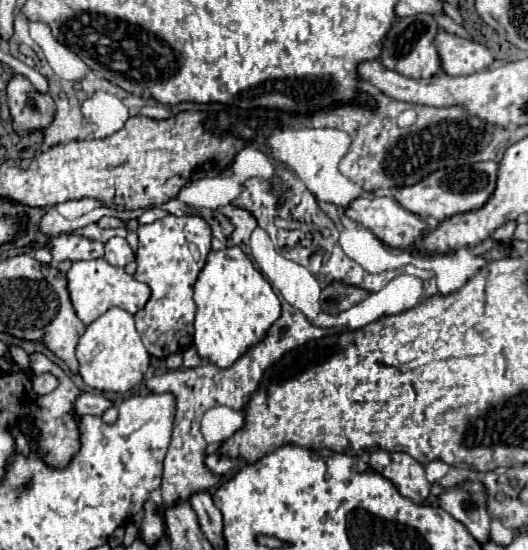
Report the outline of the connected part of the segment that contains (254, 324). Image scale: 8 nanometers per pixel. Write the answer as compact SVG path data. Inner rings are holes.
M240 247L210 251L208 263L194 285L194 301L194 347L202 359L208 359L220 369L232 367L250 347L258 345L282 311L270 283Z

